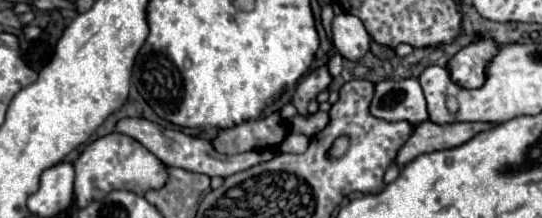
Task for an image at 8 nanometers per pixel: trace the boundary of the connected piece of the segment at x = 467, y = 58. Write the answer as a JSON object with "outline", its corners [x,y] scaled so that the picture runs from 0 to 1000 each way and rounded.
{"outline":[[[884,174],[851,220],[825,294],[828,358],[851,404],[887,404],[895,385],[899,294],[913,266],[921,202],[910,174]]]}

